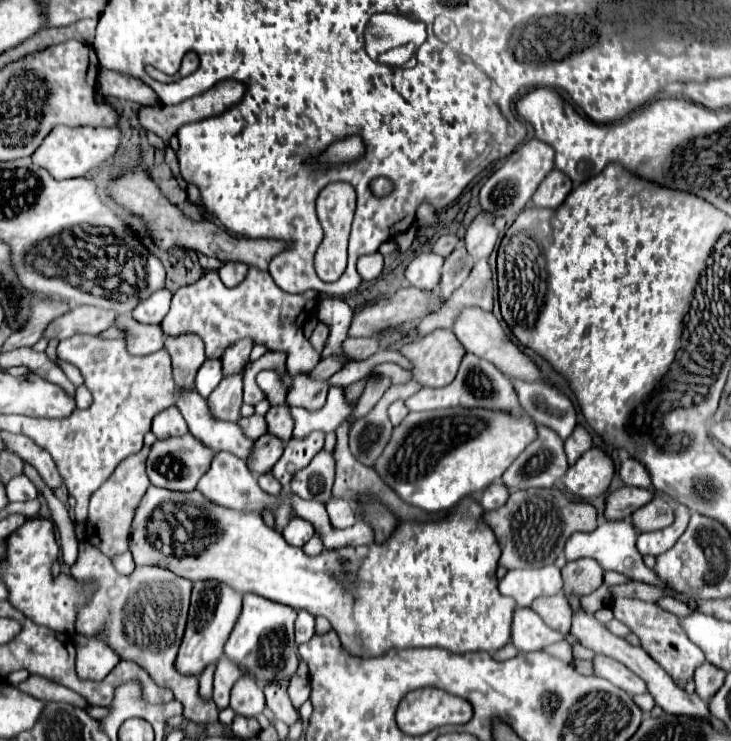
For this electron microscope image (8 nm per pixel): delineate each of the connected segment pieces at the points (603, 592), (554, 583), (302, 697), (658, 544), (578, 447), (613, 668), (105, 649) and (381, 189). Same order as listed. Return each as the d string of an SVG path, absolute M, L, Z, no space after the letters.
M600 585L596 591L592 591L590 595L584 595L582 597L582 603L584 603L584 609L588 609L588 611L598 611L598 609L602 609L604 605L606 605L606 601L608 601L608 597L610 597L610 585Z
M556 565L540 569L512 569L500 579L498 589L502 595L512 597L520 607L530 607L536 597L562 593L560 569Z
M294 675L294 679L290 679L290 683L288 683L288 697L290 697L292 705L302 705L308 699L308 695L310 695L308 679Z
M662 495L662 497L672 503L672 507L674 507L674 511L676 511L676 521L674 521L670 527L666 527L666 529L638 535L636 547L638 547L638 551L640 551L642 555L662 555L662 551L668 551L670 547L674 547L676 539L678 539L678 537L686 531L686 527L688 527L690 511L688 511L684 505L672 501L670 497L666 497L666 495Z
M576 427L574 433L564 441L564 449L568 455L568 463L572 465L580 455L584 455L592 447L592 437L584 427Z
M596 655L594 657L594 669L596 669L596 675L598 677L608 679L616 687L628 691L630 695L636 695L636 693L644 693L646 691L646 683L636 673L632 673L626 665L618 663L618 661L610 659L610 657Z
M104 635L96 637L74 637L76 651L76 673L80 679L102 681L118 663L120 655L108 645Z
M378 177L378 179L374 179L374 181L370 183L370 189L372 189L372 193L374 193L376 197L386 197L386 195L390 195L390 191L394 189L394 185L392 185L392 181L386 179L386 177Z

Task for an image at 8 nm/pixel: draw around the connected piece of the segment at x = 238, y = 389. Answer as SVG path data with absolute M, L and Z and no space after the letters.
M242 373L228 375L220 381L220 385L208 397L210 411L218 419L238 421L240 405L242 405Z

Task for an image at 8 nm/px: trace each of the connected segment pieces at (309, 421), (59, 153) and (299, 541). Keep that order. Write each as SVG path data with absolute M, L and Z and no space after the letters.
M334 385L330 387L328 401L322 409L306 411L300 407L292 407L292 415L296 421L292 437L304 439L306 435L310 435L310 431L322 431L322 433L334 431L342 421L346 421L352 415L352 409L356 407L356 403L358 399L356 401L346 399L346 387Z
M58 125L54 127L54 131L50 131L50 135L44 139L44 143L36 149L36 153L32 155L32 161L46 169L50 175L54 175L56 179L70 179L70 177L80 177L80 175L88 175L90 169L96 169L98 165L102 165L104 161L108 161L110 157L116 155L116 151L120 149L120 141L122 141L122 133L118 127L64 127Z
M294 517L290 521L290 525L282 531L284 539L294 545L294 547L302 547L304 543L308 543L308 539L314 535L314 525L302 517Z

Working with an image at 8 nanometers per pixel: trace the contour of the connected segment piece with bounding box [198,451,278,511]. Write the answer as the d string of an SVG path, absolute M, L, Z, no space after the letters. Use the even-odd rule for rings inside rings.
M222 451L214 457L212 461L212 467L208 469L208 473L200 479L198 483L198 489L204 493L206 499L218 503L218 505L224 505L224 507L232 507L232 509L246 509L246 511L262 511L262 507L268 507L272 509L274 503L278 499L274 499L272 495L264 493L258 483L256 483L256 477L252 475L252 471L246 467L246 463L242 459L238 459L236 455L228 453L228 451Z

